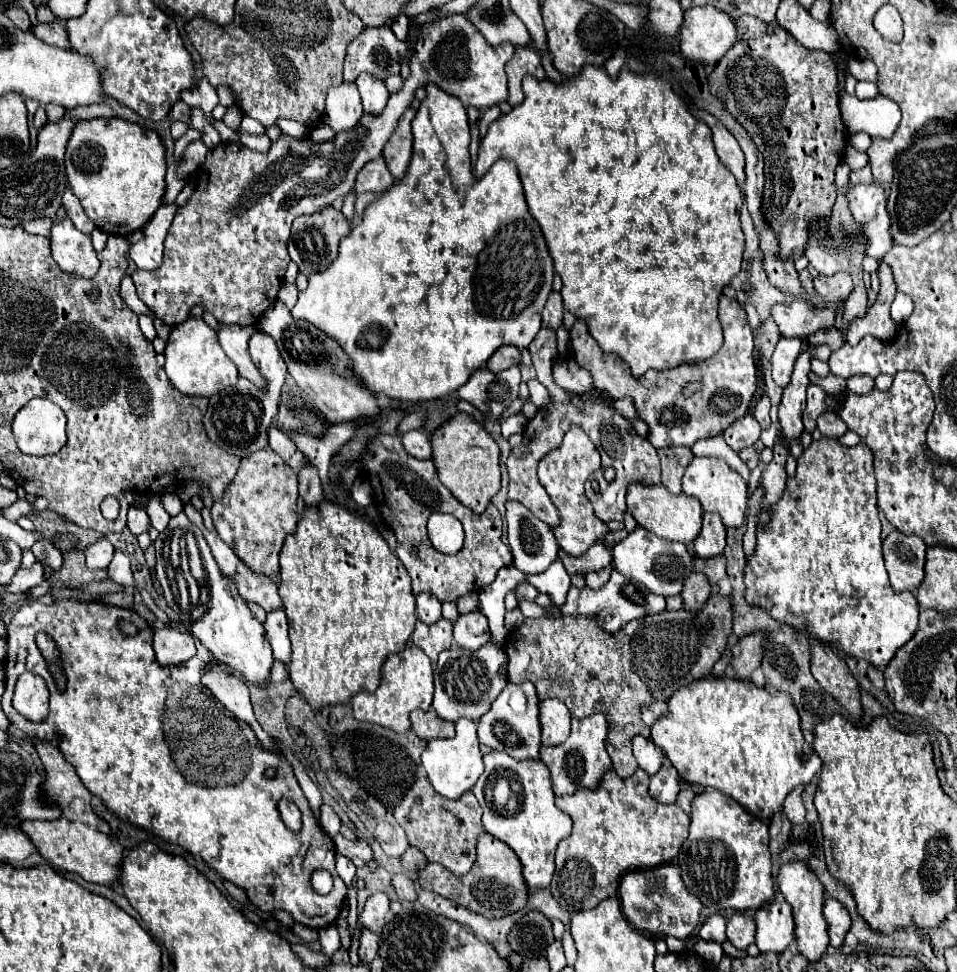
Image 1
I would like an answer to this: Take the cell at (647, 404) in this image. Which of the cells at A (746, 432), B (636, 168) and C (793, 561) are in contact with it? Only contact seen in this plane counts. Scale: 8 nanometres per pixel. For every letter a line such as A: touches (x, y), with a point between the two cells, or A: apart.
A: touches (734, 420)
B: touches (656, 368)
C: apart

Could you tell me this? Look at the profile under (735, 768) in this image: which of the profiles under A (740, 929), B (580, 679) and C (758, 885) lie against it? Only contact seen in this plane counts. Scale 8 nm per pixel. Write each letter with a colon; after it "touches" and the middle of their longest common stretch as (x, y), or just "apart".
A: apart
B: touches (688, 684)
C: touches (738, 802)

